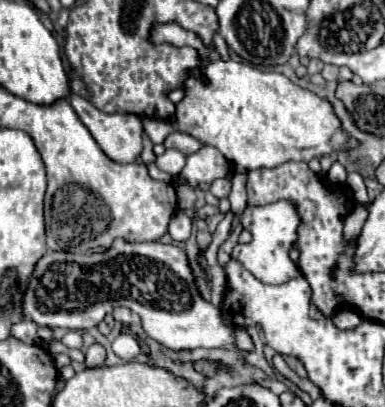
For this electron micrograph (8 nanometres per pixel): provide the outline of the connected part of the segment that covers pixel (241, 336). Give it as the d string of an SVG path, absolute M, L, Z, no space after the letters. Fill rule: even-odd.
M235 328L236 346L238 350L251 351L253 350L253 342L251 337L244 328Z

